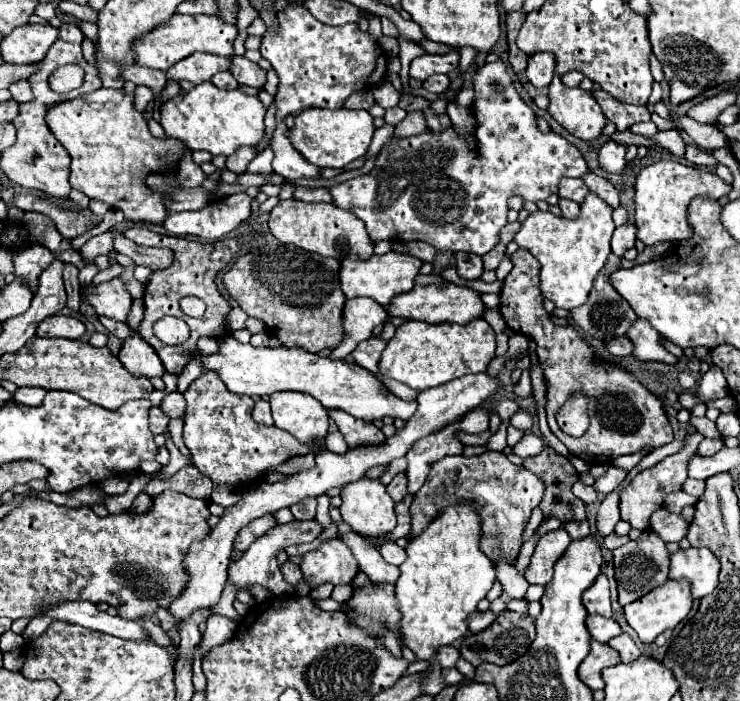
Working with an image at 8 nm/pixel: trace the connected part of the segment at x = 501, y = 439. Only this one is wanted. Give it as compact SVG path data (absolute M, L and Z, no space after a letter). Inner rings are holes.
M509 420L501 421L499 430L490 438L488 444L486 444L485 447L491 451L492 450L502 451L507 446L506 436L507 436L507 428L509 426L510 426ZM492 446L494 446L494 448L492 448Z

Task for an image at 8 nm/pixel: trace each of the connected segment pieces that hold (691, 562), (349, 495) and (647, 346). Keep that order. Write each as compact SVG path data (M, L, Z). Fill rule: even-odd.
M686 548L686 550L678 550L670 556L670 578L688 578L692 582L692 596L694 600L704 598L706 594L714 592L714 588L718 586L718 572L720 572L720 562L718 558L712 554L712 550L708 548Z
M360 478L358 482L344 486L340 496L344 522L366 540L384 536L396 526L394 500L378 478Z
M638 318L630 326L628 336L634 342L634 356L638 360L658 360L658 362L666 362L666 364L678 362L676 356L666 352L666 348L660 344L660 334L644 318Z

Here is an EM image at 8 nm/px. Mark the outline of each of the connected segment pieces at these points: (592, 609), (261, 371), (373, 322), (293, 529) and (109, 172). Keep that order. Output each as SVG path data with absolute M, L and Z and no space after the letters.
M598 574L596 582L582 594L584 606L588 614L604 614L606 618L612 616L610 608L610 588L608 588L608 578L604 574Z
M228 336L224 340L218 340L216 354L206 356L200 350L194 350L190 360L194 358L202 360L202 374L214 370L220 376L220 380L226 384L226 388L236 394L270 396L280 390L308 392L310 396L320 400L324 408L340 408L366 422L384 416L408 420L416 412L416 402L404 402L396 398L392 392L384 388L380 380L376 380L372 372L364 370L362 366L346 364L344 360L320 358L302 348L286 348L286 346L254 348L252 344L242 344L232 336Z
M372 298L346 300L346 306L344 306L346 336L344 336L342 344L336 350L332 350L330 358L348 356L358 346L358 342L368 340L372 336L374 326L384 324L386 318L388 318L386 310L382 306L376 306L376 302L372 302Z
M292 520L288 524L278 524L274 526L268 534L264 534L264 538L258 538L250 550L244 552L242 558L238 558L230 568L228 568L228 578L240 586L242 590L248 588L250 584L260 584L266 586L268 590L272 590L276 596L284 596L290 598L294 596L294 586L290 586L288 582L282 580L282 574L276 572L276 554L288 546L298 546L298 544L306 544L316 540L320 534L324 532L324 528L316 522L316 520L308 520L308 522L300 522L300 520Z
M100 88L90 94L82 94L74 100L64 100L46 110L46 122L56 140L68 150L70 162L70 186L84 192L88 198L98 198L106 202L110 208L118 208L124 212L126 220L146 220L152 224L162 224L168 216L164 208L164 194L178 190L174 182L172 162L178 162L186 146L174 138L158 140L150 134L144 116L134 108L132 94L124 94L124 90Z

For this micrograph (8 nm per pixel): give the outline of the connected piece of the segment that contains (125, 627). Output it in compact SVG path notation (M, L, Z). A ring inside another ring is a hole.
M62 602L58 606L52 606L46 616L78 624L90 630L100 630L110 636L118 636L124 640L148 640L150 634L138 624L128 622L118 616L110 616L106 612L98 612L98 608L92 602Z

